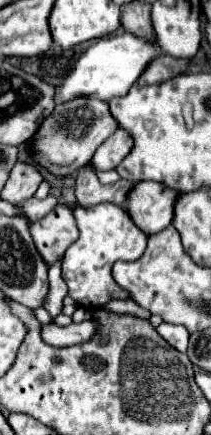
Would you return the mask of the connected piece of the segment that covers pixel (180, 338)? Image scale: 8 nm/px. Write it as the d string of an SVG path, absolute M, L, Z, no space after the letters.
M159 324L155 328L159 332L161 338L165 338L173 348L177 348L179 352L185 352L187 350L187 340L189 340L189 332L183 328L183 326L173 326L173 324Z

